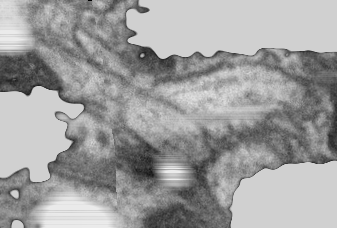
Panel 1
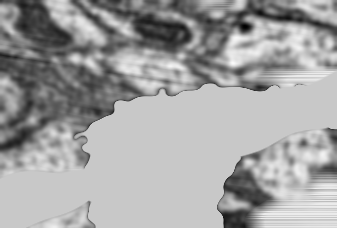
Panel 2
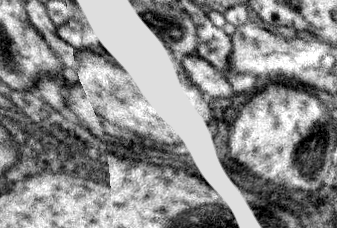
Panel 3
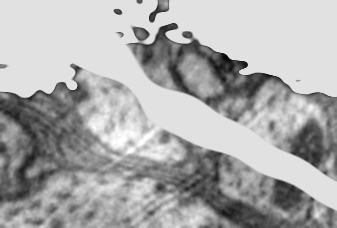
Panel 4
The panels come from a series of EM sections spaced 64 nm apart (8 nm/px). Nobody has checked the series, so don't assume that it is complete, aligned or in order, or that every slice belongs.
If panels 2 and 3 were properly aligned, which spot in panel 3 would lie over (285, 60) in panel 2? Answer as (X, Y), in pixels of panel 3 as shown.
(282, 75)

